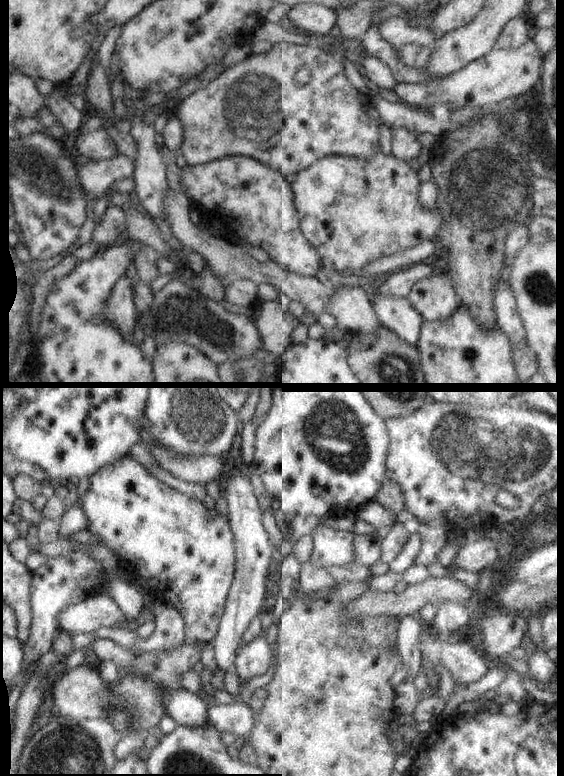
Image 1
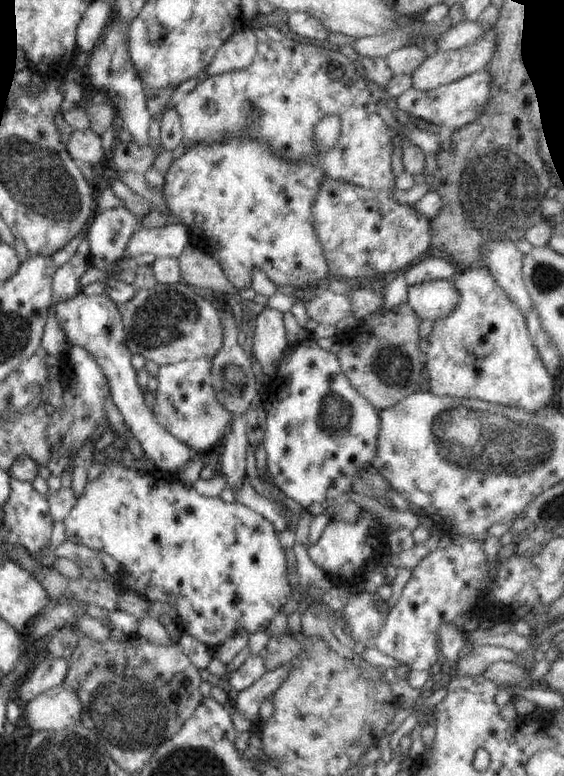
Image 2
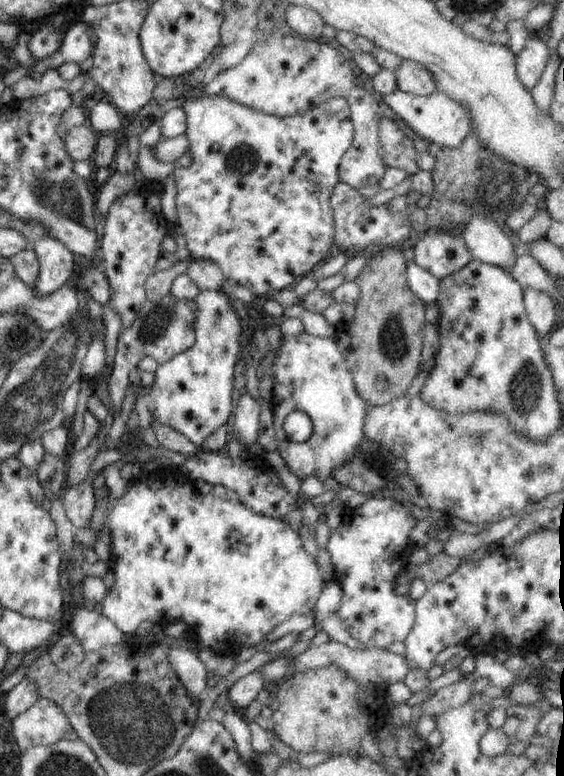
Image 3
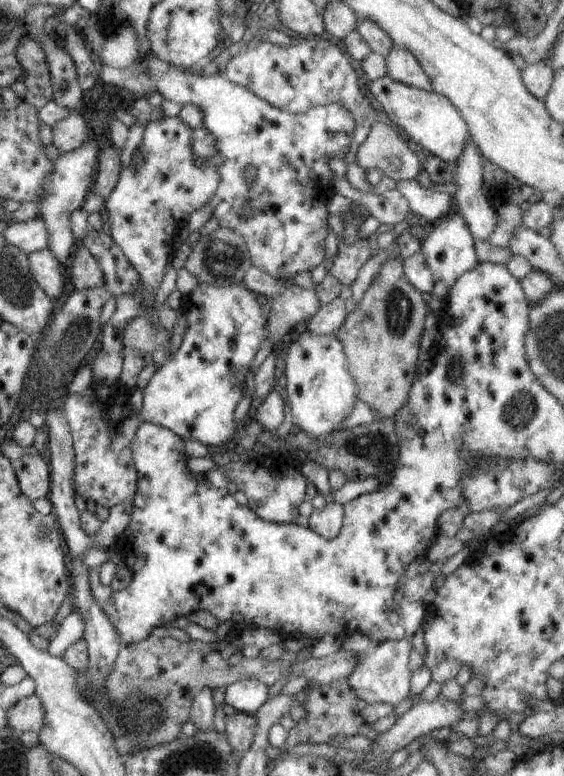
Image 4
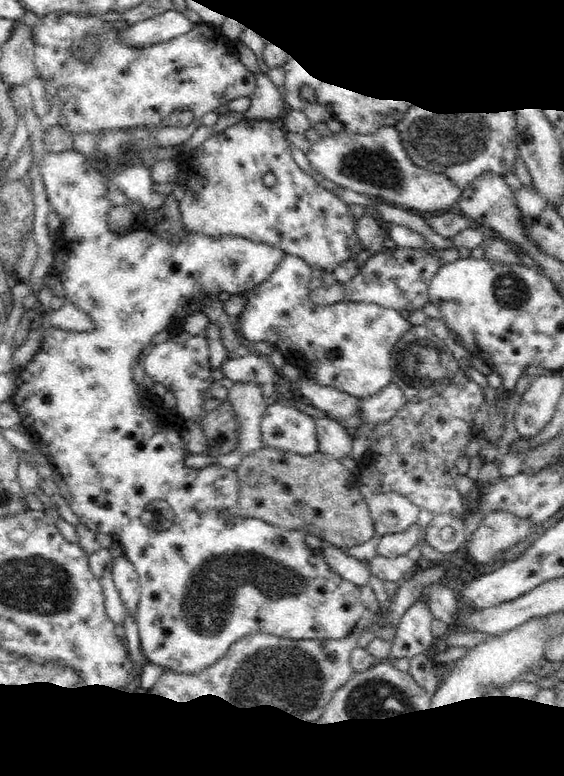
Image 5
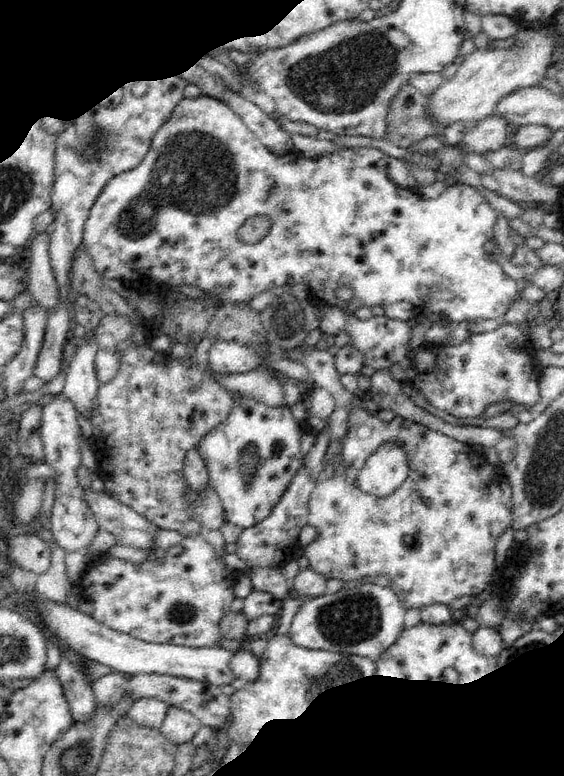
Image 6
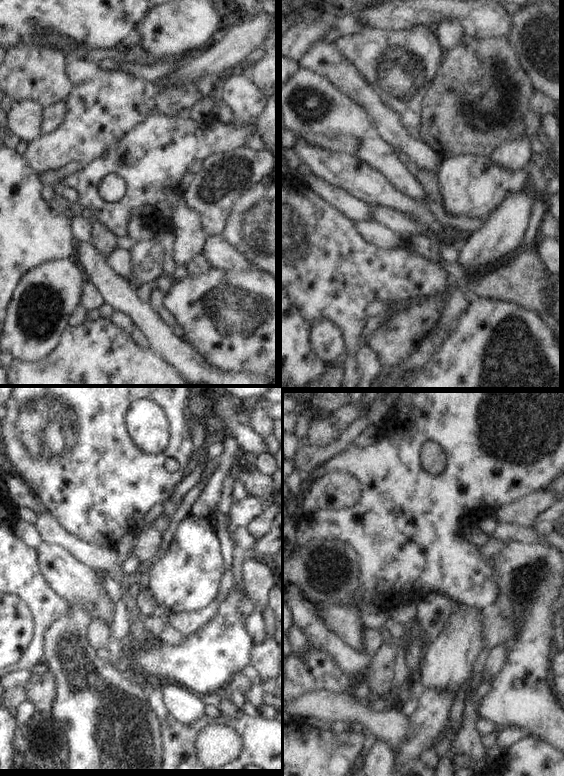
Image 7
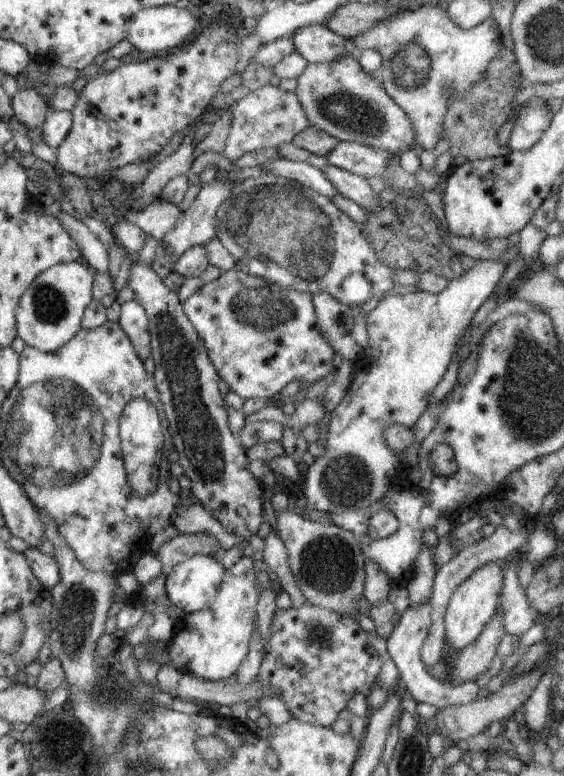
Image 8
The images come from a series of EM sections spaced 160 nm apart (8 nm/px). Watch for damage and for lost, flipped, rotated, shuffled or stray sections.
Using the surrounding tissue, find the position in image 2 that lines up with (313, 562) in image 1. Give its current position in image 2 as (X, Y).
(318, 558)

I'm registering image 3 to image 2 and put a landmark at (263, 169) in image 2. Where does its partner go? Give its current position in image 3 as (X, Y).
(261, 169)

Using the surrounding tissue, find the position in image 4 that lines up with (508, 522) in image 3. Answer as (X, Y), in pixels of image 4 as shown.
(503, 515)

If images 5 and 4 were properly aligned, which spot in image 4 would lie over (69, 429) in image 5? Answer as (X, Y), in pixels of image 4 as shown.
(356, 587)

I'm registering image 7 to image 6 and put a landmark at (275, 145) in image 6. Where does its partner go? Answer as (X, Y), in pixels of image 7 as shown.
(494, 510)

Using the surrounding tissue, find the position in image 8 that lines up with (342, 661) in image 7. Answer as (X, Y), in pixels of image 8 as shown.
(340, 656)

